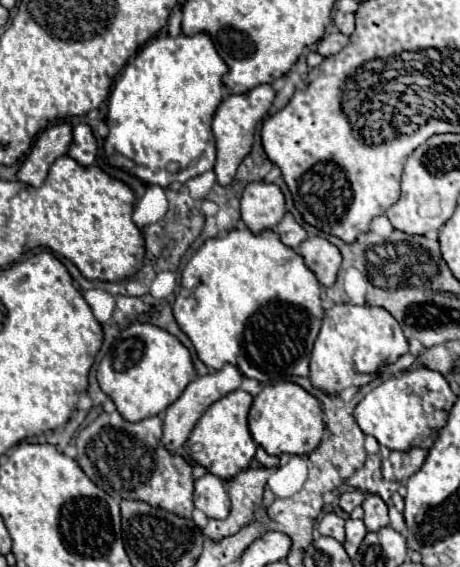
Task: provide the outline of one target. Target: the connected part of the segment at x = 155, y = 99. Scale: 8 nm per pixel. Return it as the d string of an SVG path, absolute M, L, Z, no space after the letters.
M208 33L156 37L142 47L134 61L130 61L120 81L110 95L108 127L110 133L104 143L108 163L122 167L148 185L170 187L172 183L186 183L188 179L210 171L216 161L216 145L212 135L212 117L222 101L222 75L228 73L228 65L218 55Z

